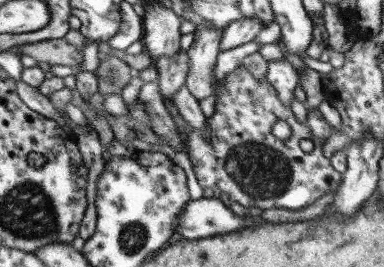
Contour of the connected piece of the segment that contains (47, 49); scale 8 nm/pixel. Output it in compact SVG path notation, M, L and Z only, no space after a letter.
M64 37L38 41L35 43L24 43L16 46L20 54L32 56L39 62L47 62L50 65L63 64L72 68L78 68L83 58L83 50L78 49L74 44L66 42Z

